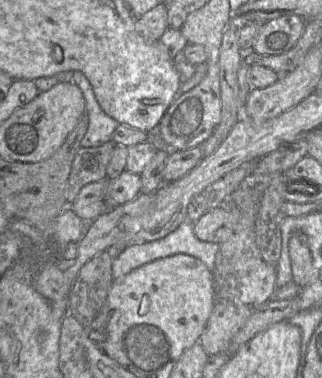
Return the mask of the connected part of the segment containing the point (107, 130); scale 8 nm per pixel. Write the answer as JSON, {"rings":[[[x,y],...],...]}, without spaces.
{"rings":[[[73,71],[72,83],[81,89],[86,101],[86,114],[89,117],[87,131],[80,143],[81,147],[98,147],[111,141],[119,123],[102,110],[89,80],[82,72]]]}

